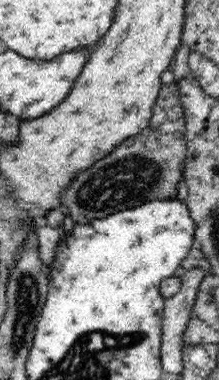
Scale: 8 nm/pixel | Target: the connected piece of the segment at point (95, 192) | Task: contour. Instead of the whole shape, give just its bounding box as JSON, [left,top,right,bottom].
[62,44,190,223]

